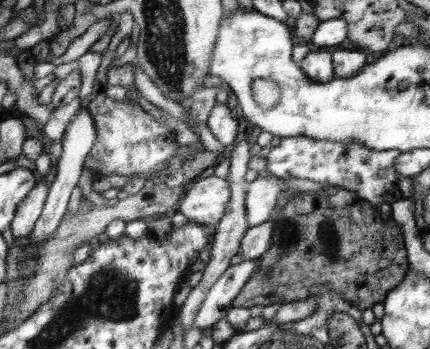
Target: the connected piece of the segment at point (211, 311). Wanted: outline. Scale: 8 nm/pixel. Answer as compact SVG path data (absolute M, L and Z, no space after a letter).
M244 260L239 264L231 264L226 269L205 296L191 333L198 333L198 330L203 328L209 329L226 316L234 300L255 274L257 264L257 260Z

